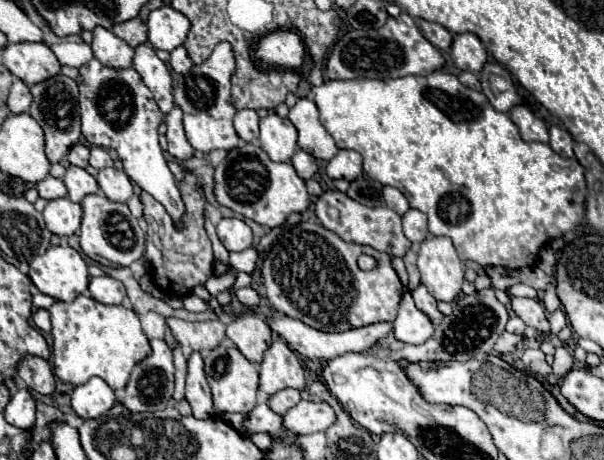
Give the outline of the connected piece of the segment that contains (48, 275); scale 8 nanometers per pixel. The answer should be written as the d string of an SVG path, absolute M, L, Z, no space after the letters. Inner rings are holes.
M51 246L45 254L35 256L29 262L29 278L31 282L37 286L39 292L53 296L55 300L63 300L63 302L71 302L75 300L79 294L83 294L89 286L89 274L87 274L87 264L81 258L81 254L77 250L73 250L71 246Z

